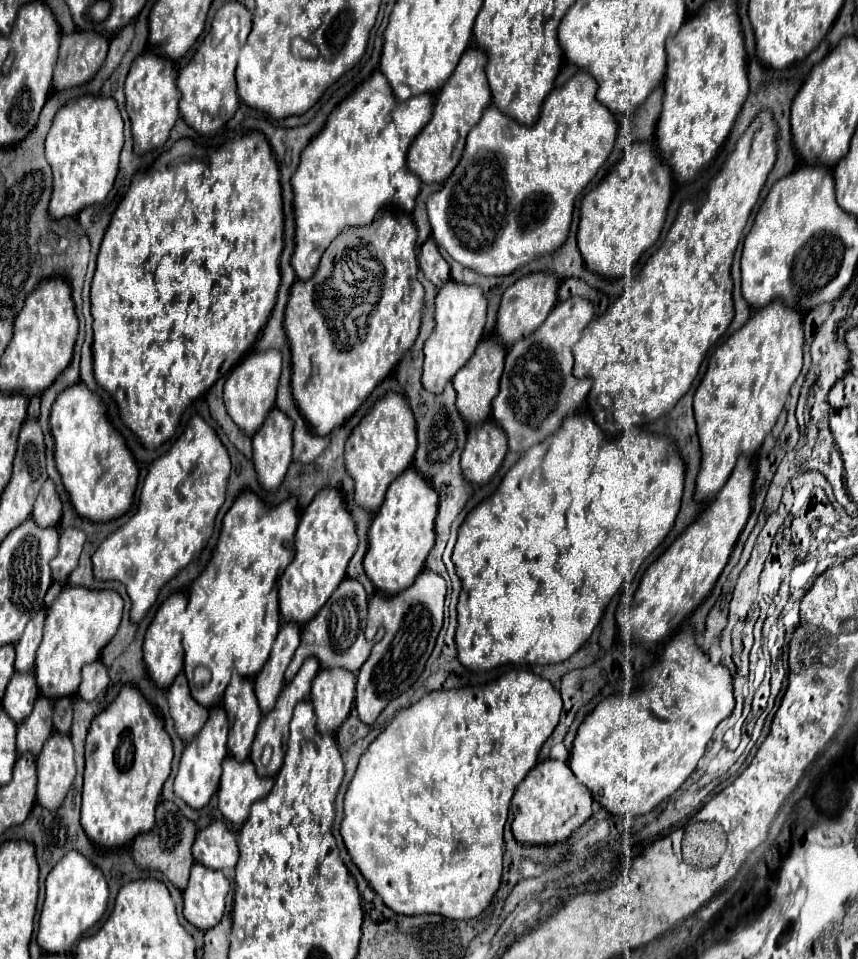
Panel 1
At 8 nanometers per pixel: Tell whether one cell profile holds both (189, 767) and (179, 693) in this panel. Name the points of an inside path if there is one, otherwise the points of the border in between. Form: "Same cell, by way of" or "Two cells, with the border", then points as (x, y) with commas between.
Two cells, with the border (185, 743), (190, 742), (202, 730), (206, 720), (208, 720), (209, 708)

